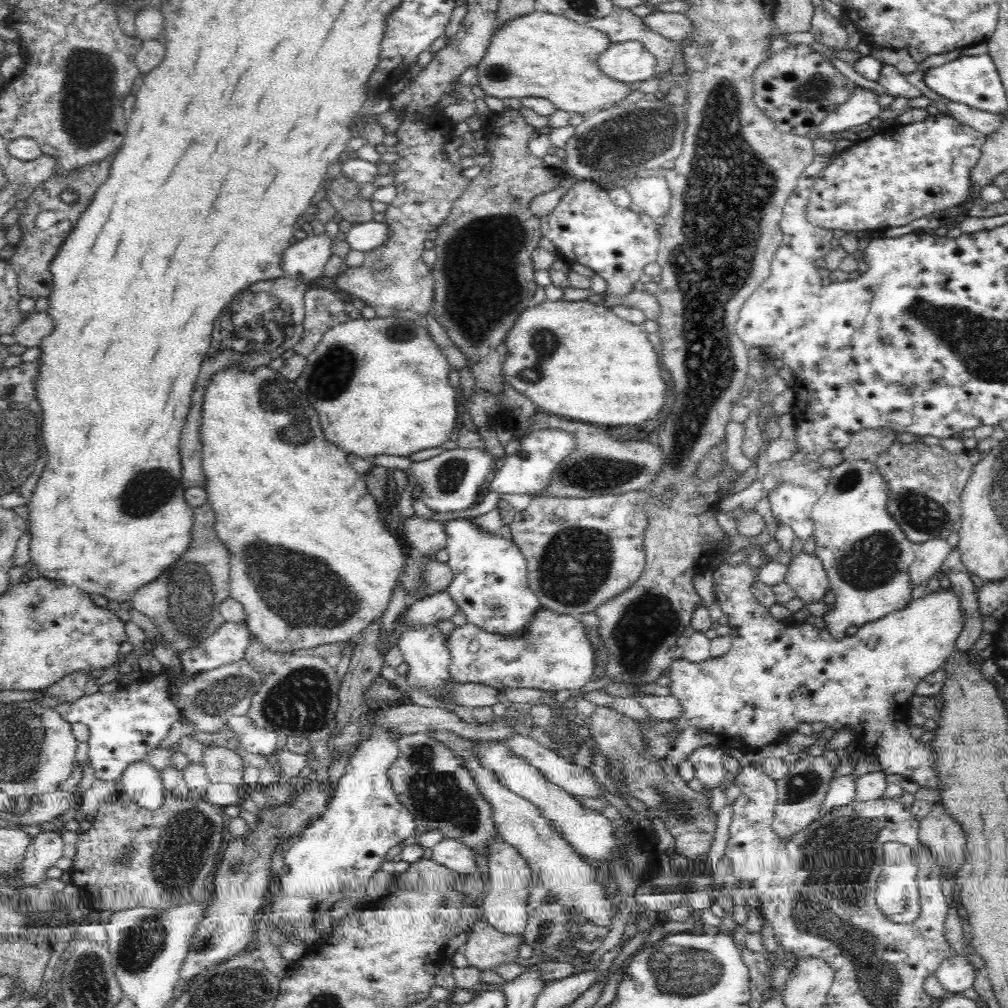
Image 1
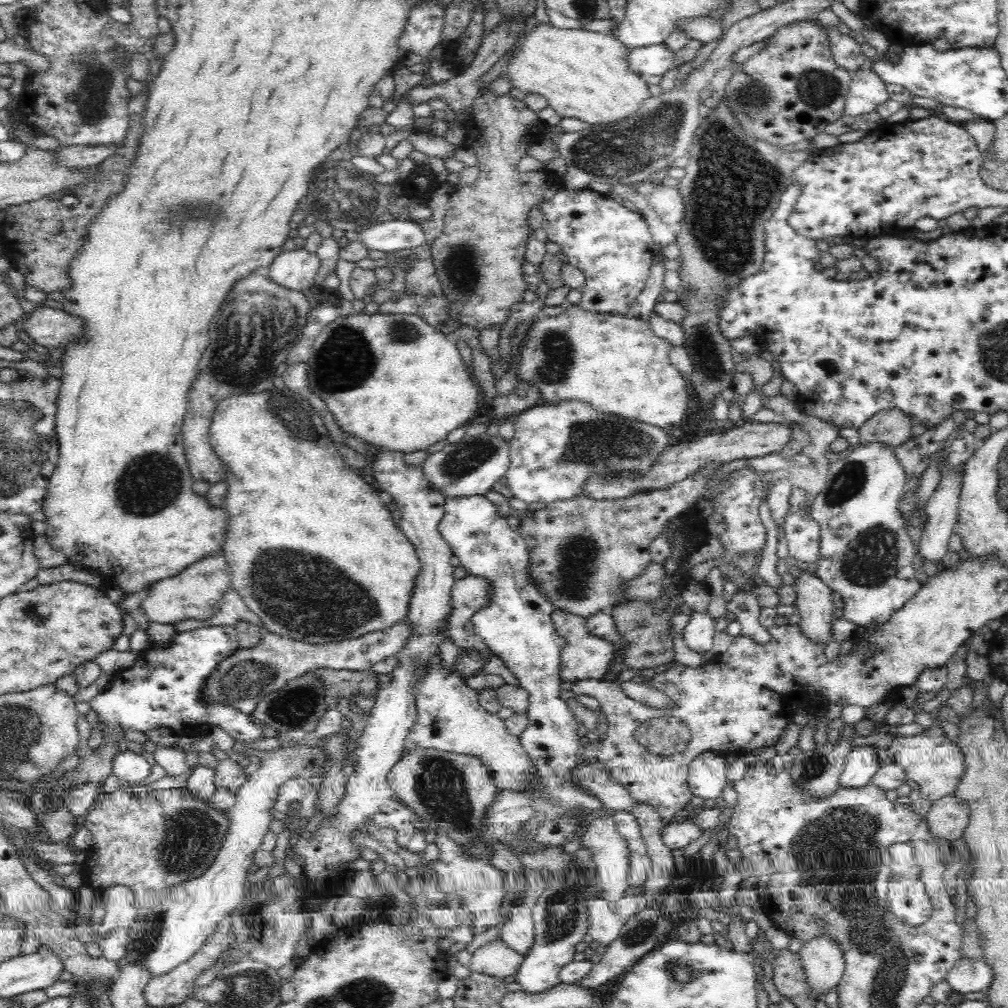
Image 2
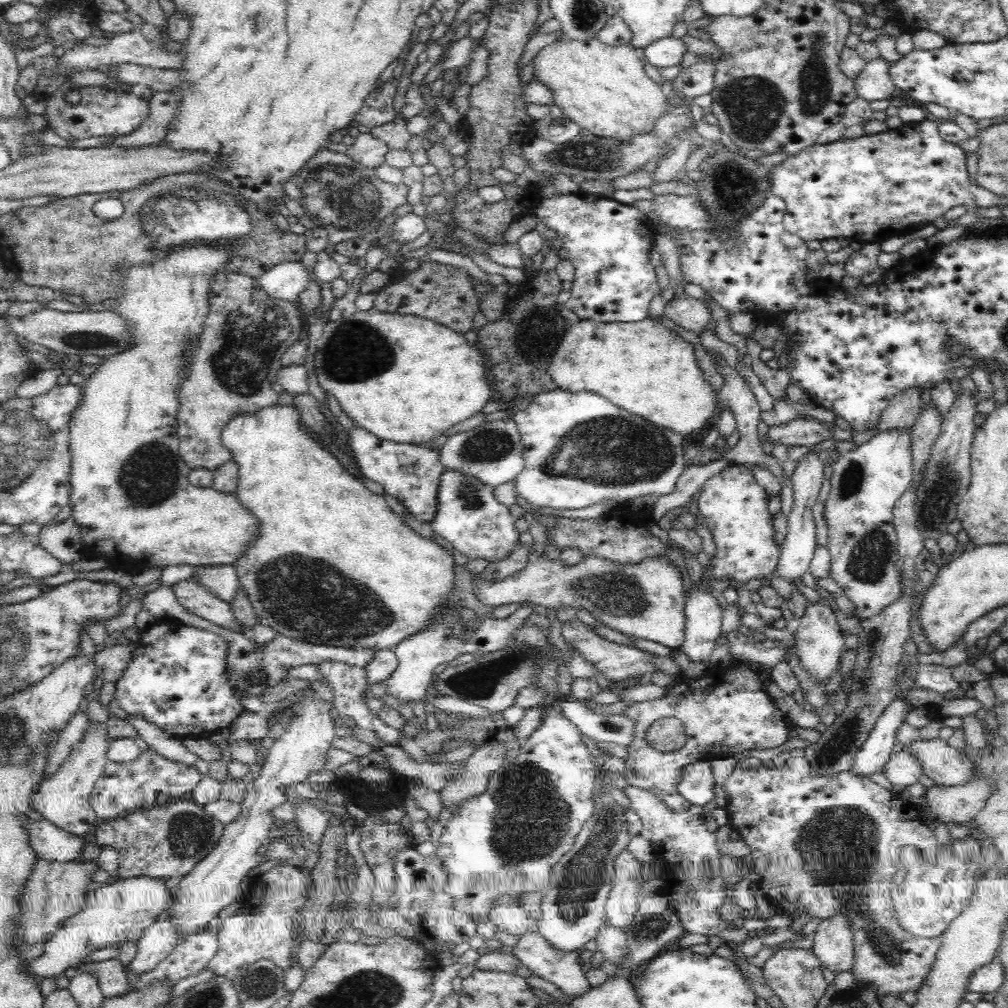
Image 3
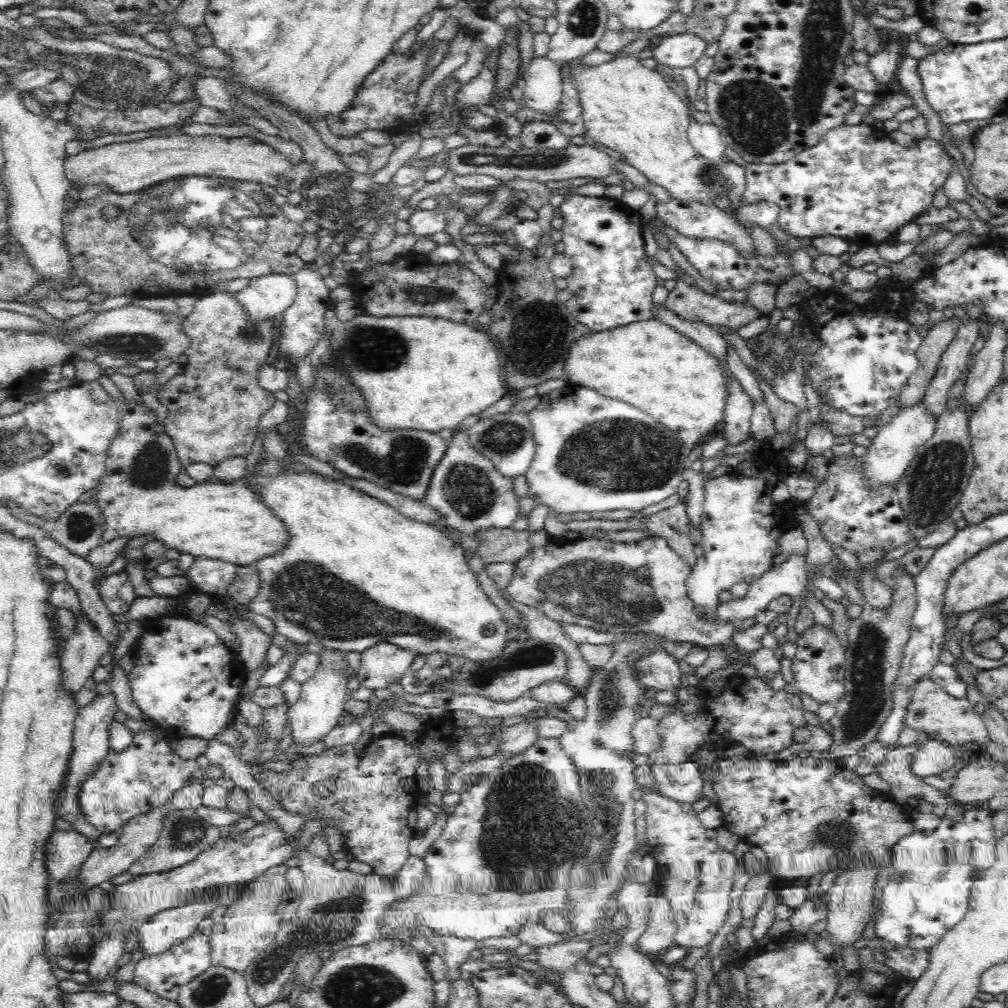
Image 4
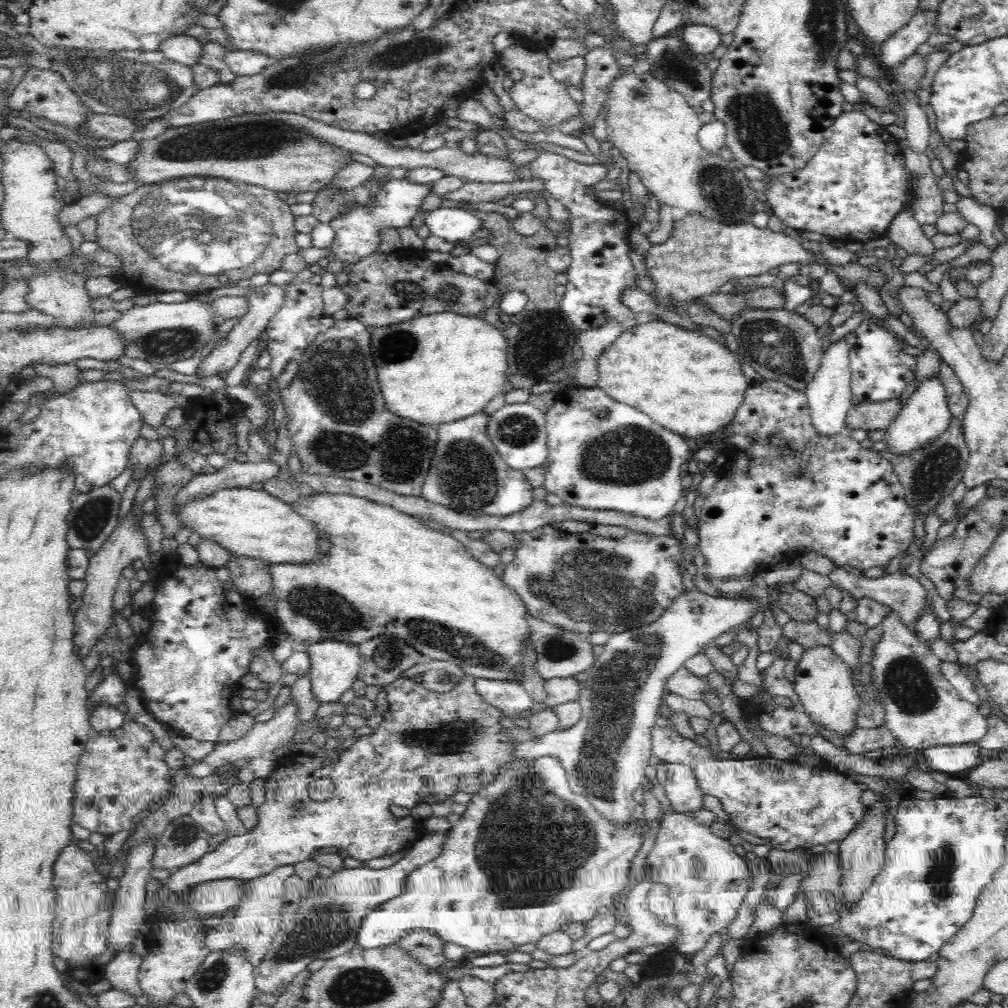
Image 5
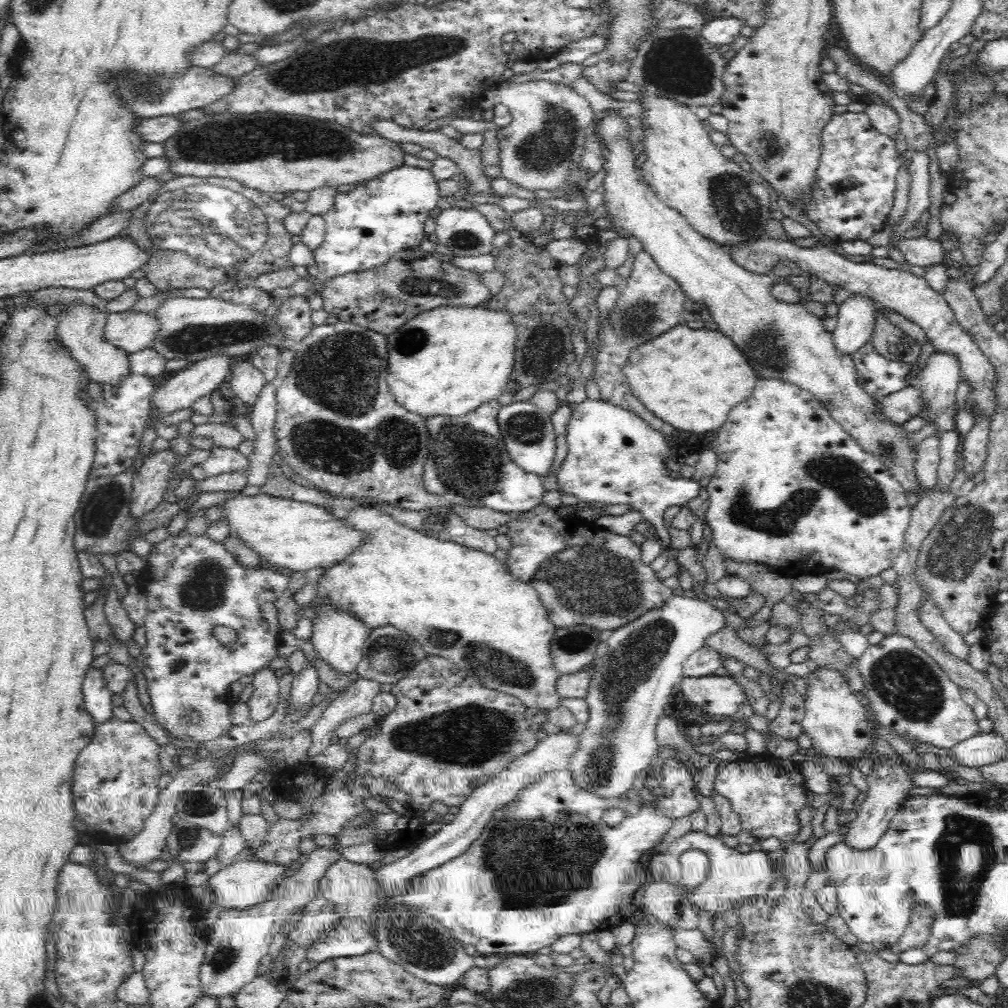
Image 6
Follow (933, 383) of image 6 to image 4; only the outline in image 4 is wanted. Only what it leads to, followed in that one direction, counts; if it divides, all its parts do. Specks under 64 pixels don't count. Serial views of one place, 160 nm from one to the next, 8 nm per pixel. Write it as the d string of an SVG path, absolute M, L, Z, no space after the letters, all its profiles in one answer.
M924 400L908 409L901 409L888 424L880 427L878 435L872 439L872 446L868 448L866 456L862 456L864 463L863 476L869 486L876 484L891 484L895 486L904 474L907 466L915 458L917 451L931 439L936 432L938 418L928 411Z

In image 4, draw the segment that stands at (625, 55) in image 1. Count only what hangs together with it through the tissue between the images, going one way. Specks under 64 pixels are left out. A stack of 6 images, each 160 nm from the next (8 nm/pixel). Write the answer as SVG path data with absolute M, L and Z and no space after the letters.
M686 31L684 34L659 38L651 48L654 60L680 71L686 66L694 66L695 62L705 56L710 45L697 34Z

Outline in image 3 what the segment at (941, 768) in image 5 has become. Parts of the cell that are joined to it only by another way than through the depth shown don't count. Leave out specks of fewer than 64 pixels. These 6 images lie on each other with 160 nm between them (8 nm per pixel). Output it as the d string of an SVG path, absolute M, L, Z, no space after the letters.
M906 750L893 752L885 764L885 776L896 789L910 786L922 776L921 764L915 754Z

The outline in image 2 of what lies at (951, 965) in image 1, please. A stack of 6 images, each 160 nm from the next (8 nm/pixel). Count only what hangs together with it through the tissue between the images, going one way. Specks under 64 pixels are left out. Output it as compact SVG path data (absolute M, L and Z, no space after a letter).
M984 958L960 959L947 972L949 985L962 995L986 990L993 981L993 971Z

